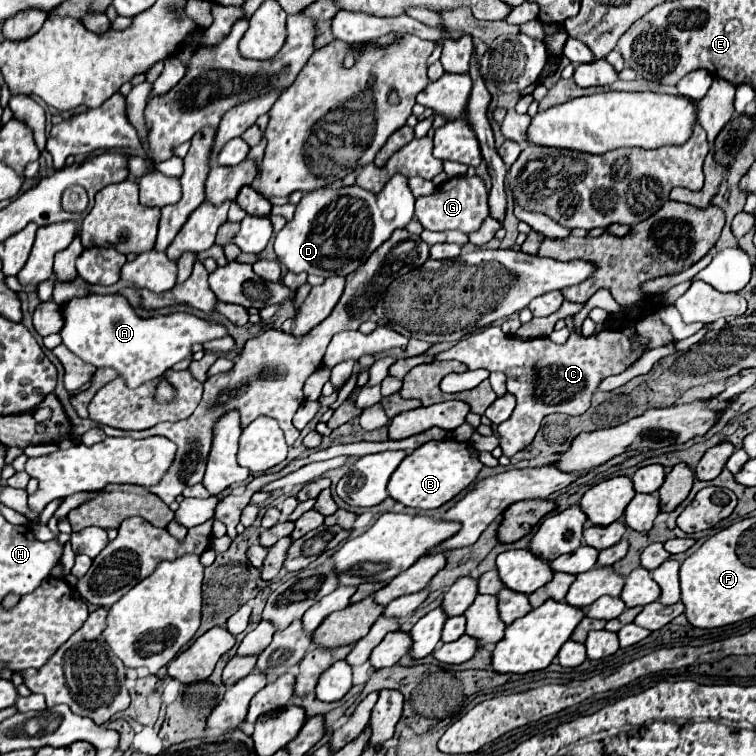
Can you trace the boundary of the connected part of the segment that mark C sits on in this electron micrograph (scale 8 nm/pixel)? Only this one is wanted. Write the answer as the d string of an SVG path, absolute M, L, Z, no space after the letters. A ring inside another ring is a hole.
M572 316L568 318L568 328L570 328L570 338L566 340L566 344L554 344L550 338L520 340L516 336L506 336L498 326L488 326L460 340L450 350L434 356L436 360L464 362L470 370L486 368L506 374L508 378L506 386L516 396L516 408L512 416L498 426L500 446L506 456L514 456L518 450L526 448L532 442L532 438L540 430L540 422L544 416L552 412L562 412L570 416L584 414L584 410L588 410L590 406L590 396L598 388L600 380L610 374L624 372L634 360L640 358L640 354L648 344L648 340L640 336L640 342L644 346L636 352L630 352L630 342L620 330L618 332L602 330L586 338L580 332L576 332ZM538 382L540 382L540 396L536 394Z

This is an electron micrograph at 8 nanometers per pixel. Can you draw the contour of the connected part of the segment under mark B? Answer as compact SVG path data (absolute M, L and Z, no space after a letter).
M454 438L430 440L420 448L416 448L414 452L410 452L400 462L400 466L394 470L390 478L388 494L396 502L402 502L404 506L412 506L418 510L432 510L452 500L464 488L468 488L478 478L478 472L482 468L484 464L478 458L478 450L470 442L458 442Z

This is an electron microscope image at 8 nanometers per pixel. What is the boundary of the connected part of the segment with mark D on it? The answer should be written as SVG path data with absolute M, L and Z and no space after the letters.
M394 174L378 194L362 190L356 184L338 188L324 186L302 196L294 218L274 238L274 252L278 260L296 274L306 272L324 278L348 276L358 270L396 228L404 228L412 218L414 194L404 174Z

